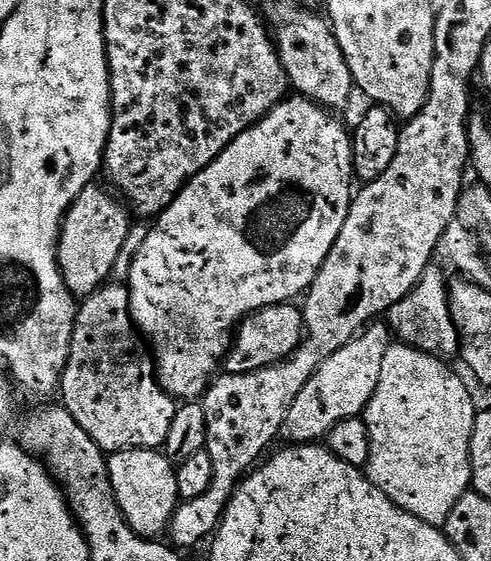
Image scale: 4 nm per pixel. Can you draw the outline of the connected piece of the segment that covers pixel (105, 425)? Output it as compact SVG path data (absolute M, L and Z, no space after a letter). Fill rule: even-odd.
M106 282L104 287L97 288L90 295L84 296L80 300L75 325L73 326L73 340L71 341L71 353L67 357L67 365L61 374L61 386L59 388L60 402L79 421L79 425L100 445L101 450L106 453L115 451L139 451L142 449L161 449L164 448L167 441L167 435L170 432L171 423L175 418L179 406L178 400L174 399L168 391L162 387L161 382L157 380L155 370L155 360L141 334L137 329L137 324L133 322L133 314L129 308L129 289L124 282Z

